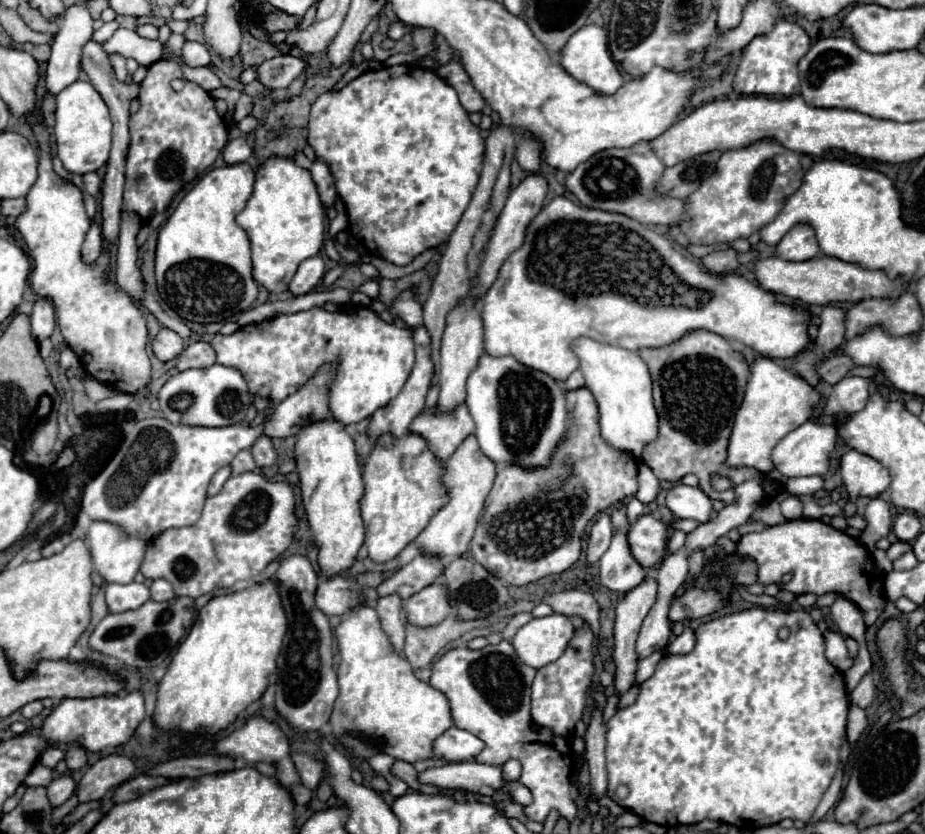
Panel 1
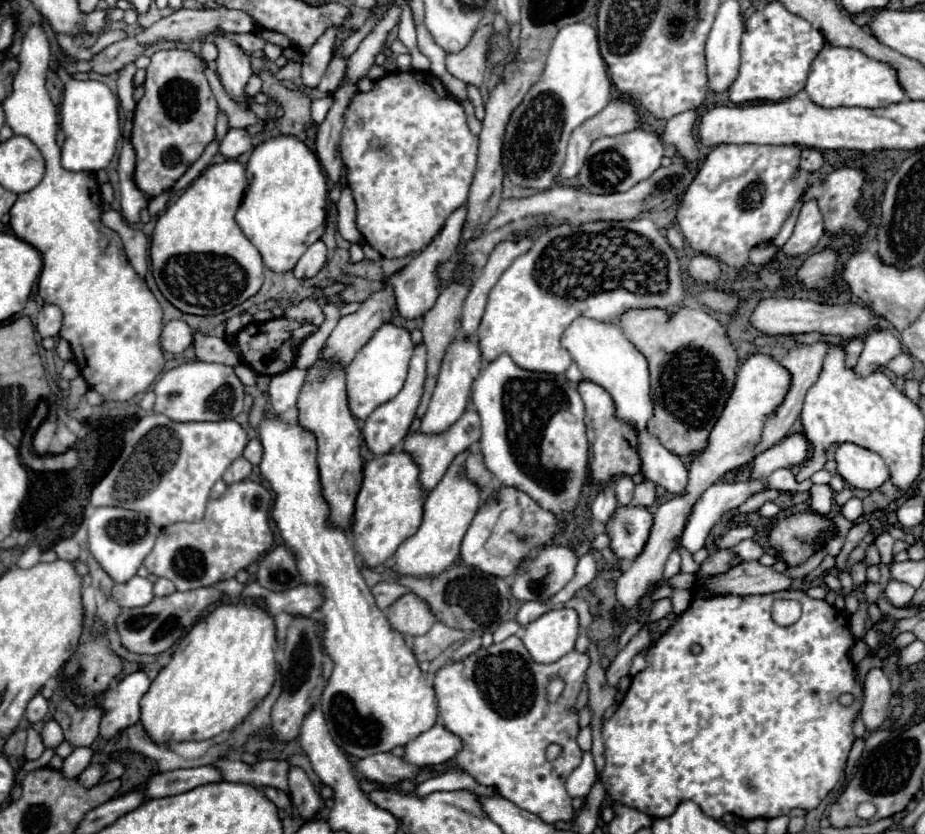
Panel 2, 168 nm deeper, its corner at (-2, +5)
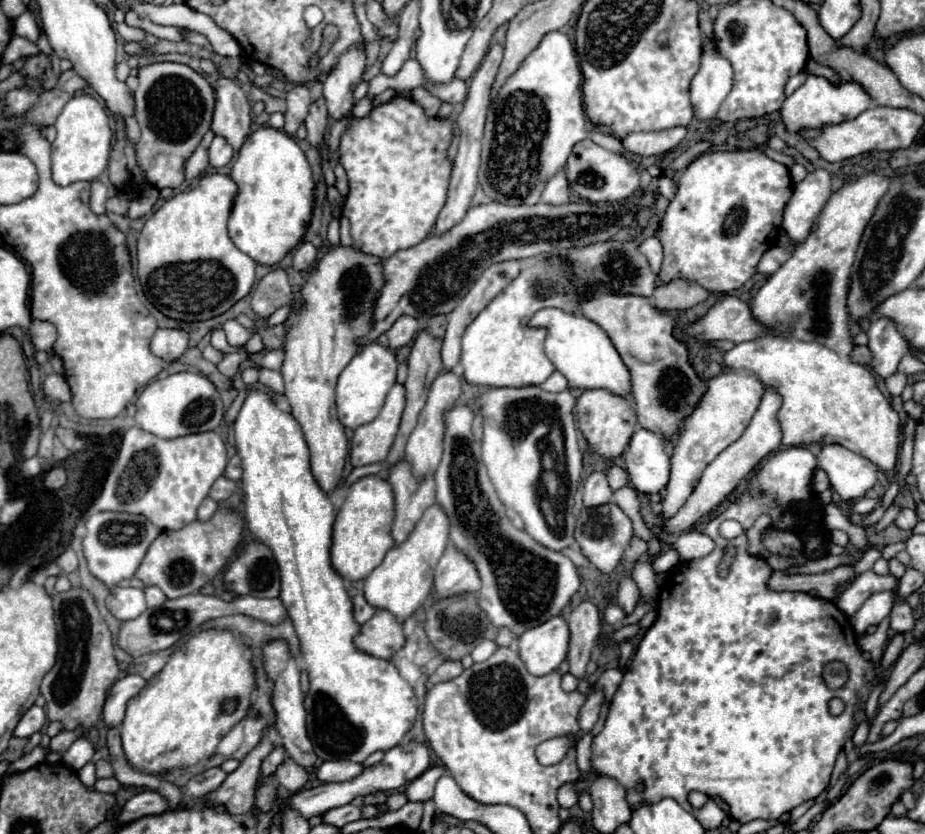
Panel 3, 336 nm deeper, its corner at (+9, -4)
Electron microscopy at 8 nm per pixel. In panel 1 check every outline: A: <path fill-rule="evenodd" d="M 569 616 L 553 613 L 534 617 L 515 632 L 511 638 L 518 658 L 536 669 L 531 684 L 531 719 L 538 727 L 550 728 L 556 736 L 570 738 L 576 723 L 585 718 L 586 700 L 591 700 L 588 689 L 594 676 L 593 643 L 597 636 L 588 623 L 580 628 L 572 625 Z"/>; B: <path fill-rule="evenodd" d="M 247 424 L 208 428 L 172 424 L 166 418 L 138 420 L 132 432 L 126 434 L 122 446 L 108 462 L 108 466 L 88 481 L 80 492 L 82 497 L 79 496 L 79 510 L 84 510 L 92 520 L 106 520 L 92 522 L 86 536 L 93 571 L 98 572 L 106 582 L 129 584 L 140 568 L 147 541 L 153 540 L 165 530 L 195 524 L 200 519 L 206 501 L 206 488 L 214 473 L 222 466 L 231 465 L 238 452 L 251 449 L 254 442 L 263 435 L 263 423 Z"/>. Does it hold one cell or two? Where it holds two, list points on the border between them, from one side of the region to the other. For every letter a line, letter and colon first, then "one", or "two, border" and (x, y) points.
A: two, border (575, 629), (561, 654), (556, 659), (536, 669)
B: two, border (106, 522), (116, 523), (130, 536), (139, 536), (146, 541)

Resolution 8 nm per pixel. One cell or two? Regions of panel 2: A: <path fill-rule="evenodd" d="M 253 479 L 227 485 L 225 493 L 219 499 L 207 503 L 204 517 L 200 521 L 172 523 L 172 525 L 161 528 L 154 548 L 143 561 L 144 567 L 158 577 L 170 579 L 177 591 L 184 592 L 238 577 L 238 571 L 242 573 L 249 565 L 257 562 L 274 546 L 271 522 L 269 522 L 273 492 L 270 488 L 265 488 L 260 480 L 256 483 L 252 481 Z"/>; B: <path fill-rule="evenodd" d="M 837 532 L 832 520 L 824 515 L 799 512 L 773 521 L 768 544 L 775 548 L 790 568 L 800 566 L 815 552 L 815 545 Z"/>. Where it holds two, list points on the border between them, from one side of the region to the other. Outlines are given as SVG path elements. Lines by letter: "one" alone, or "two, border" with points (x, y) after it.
A: one
B: one

